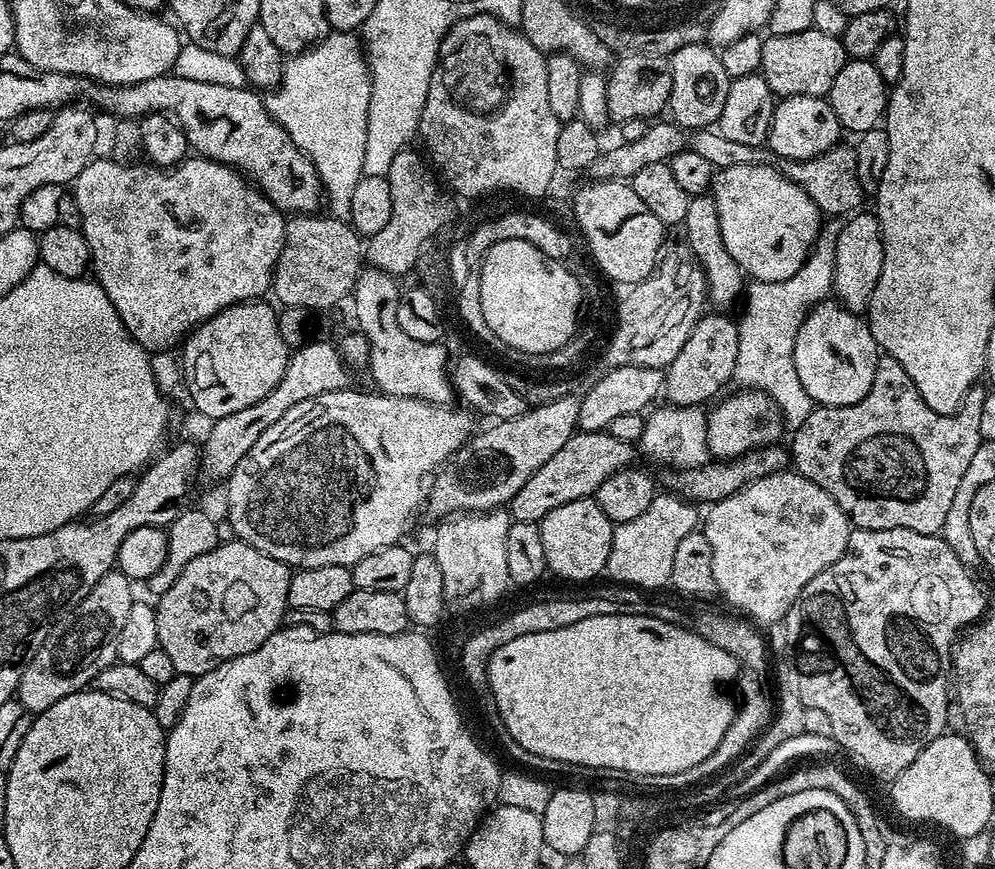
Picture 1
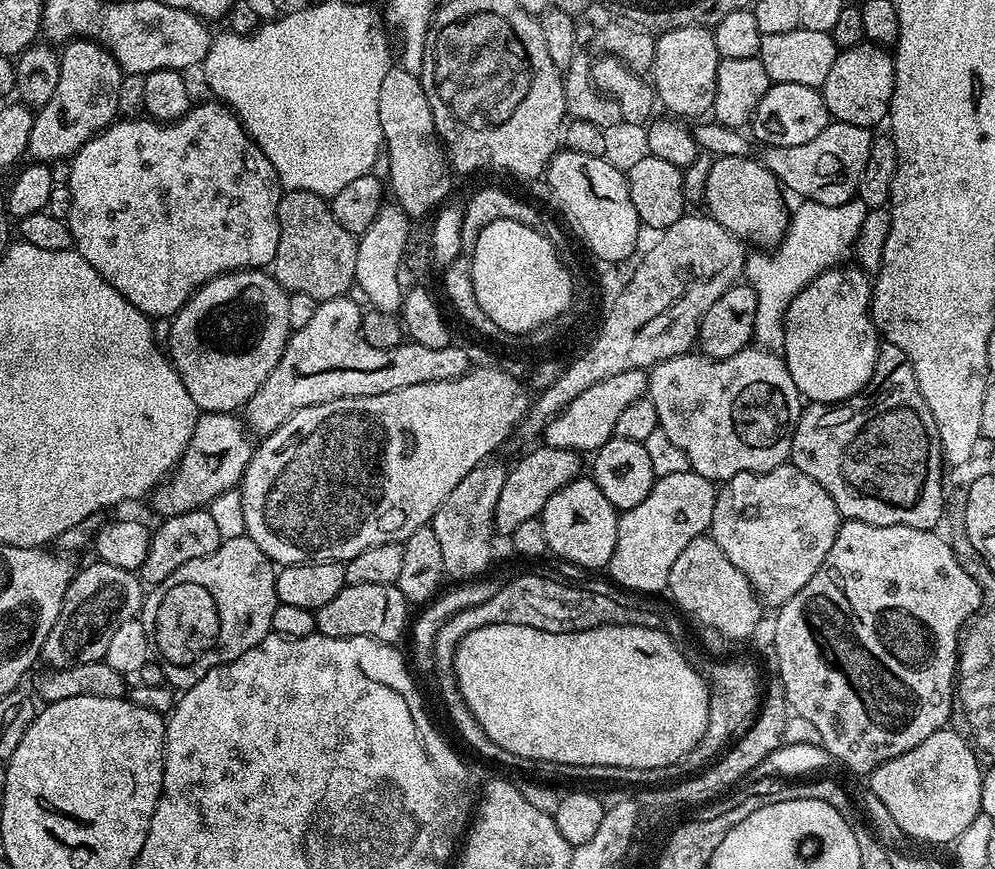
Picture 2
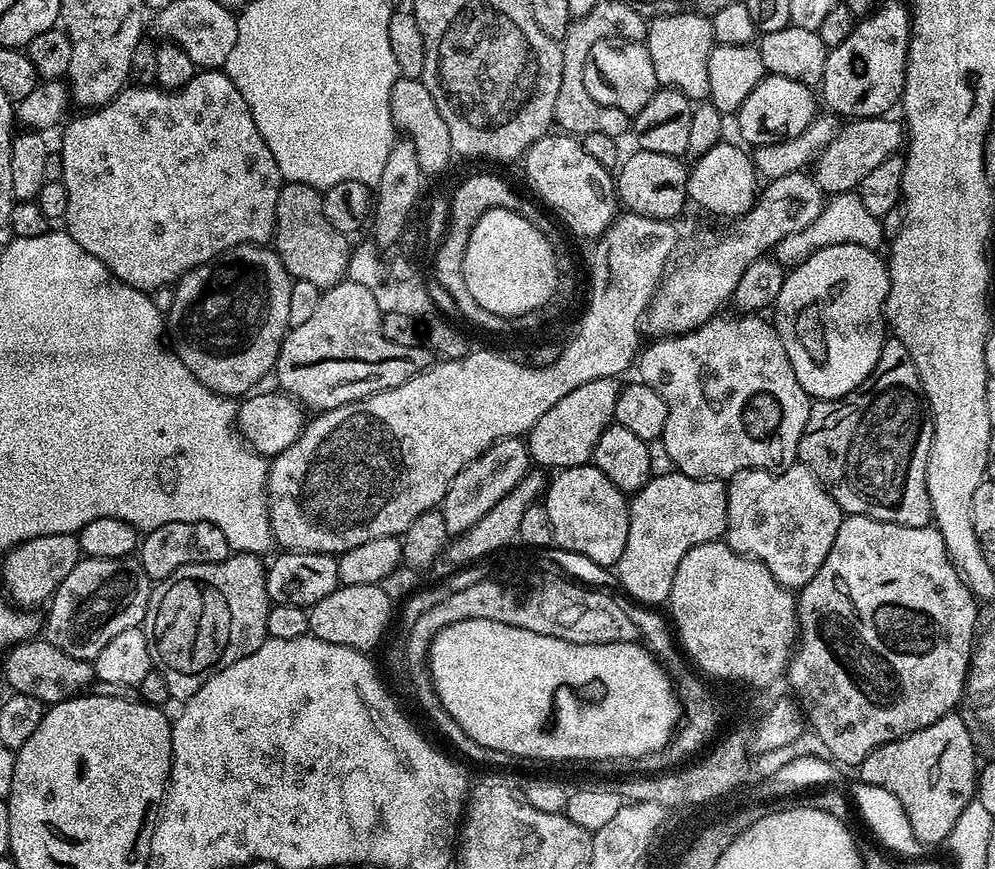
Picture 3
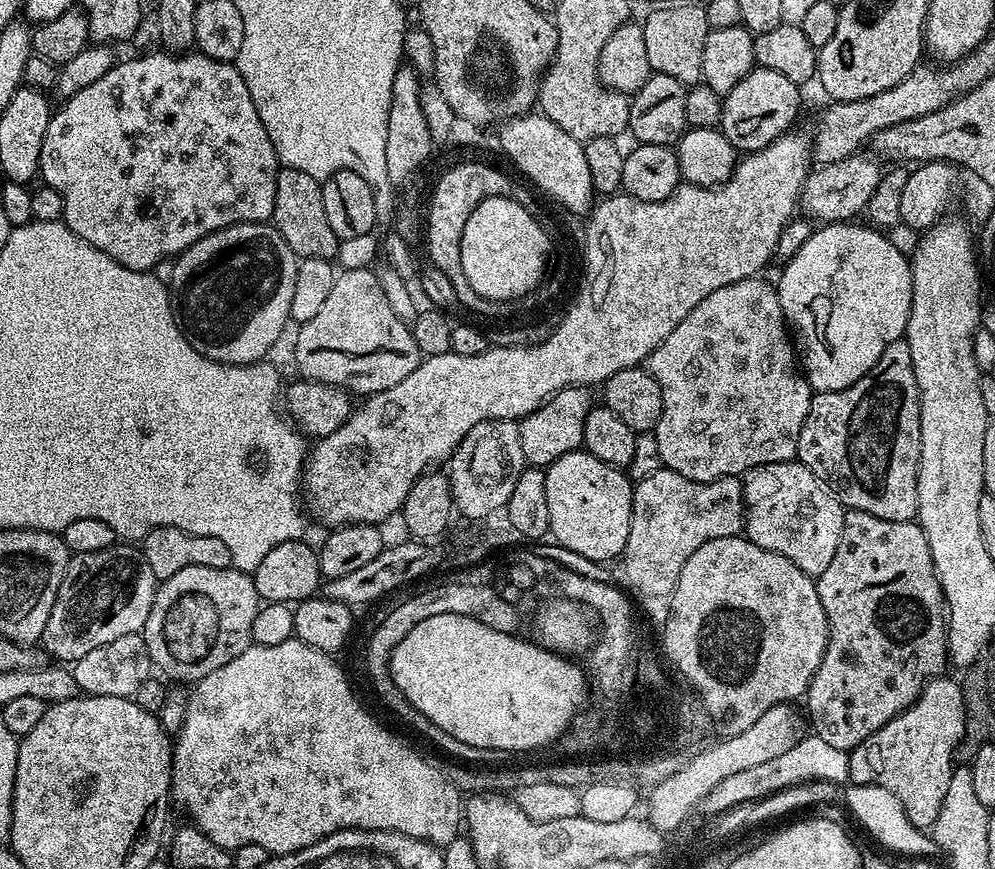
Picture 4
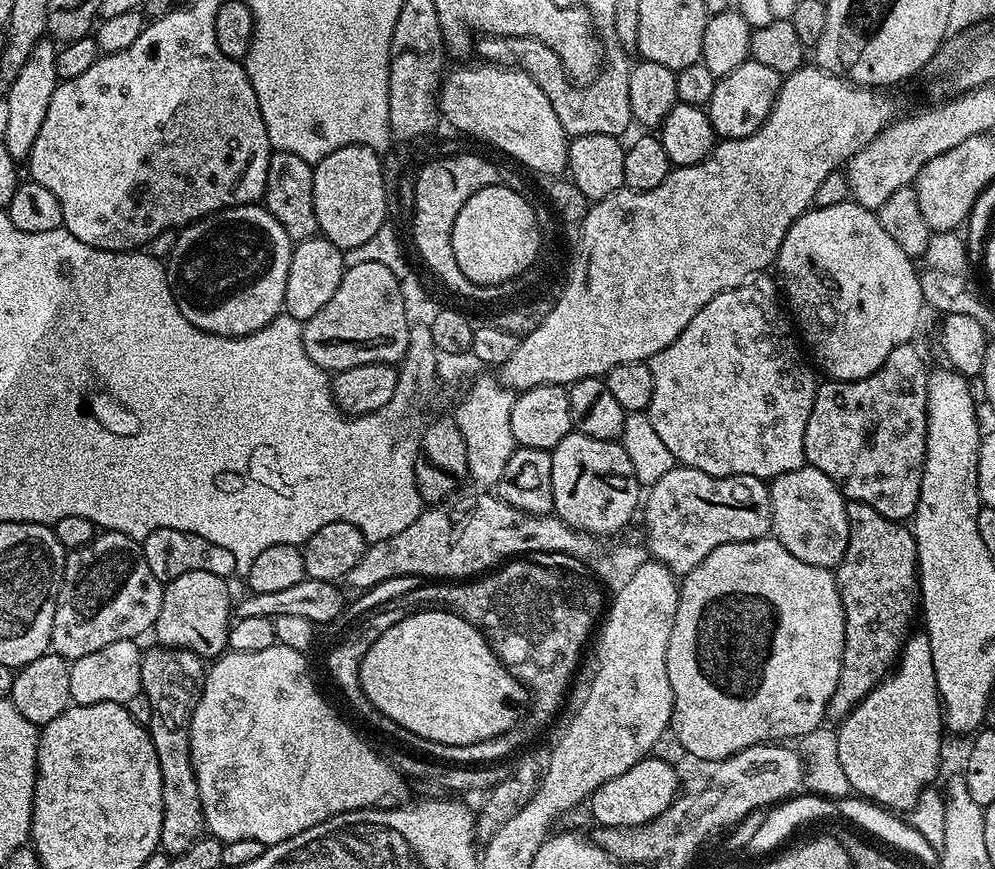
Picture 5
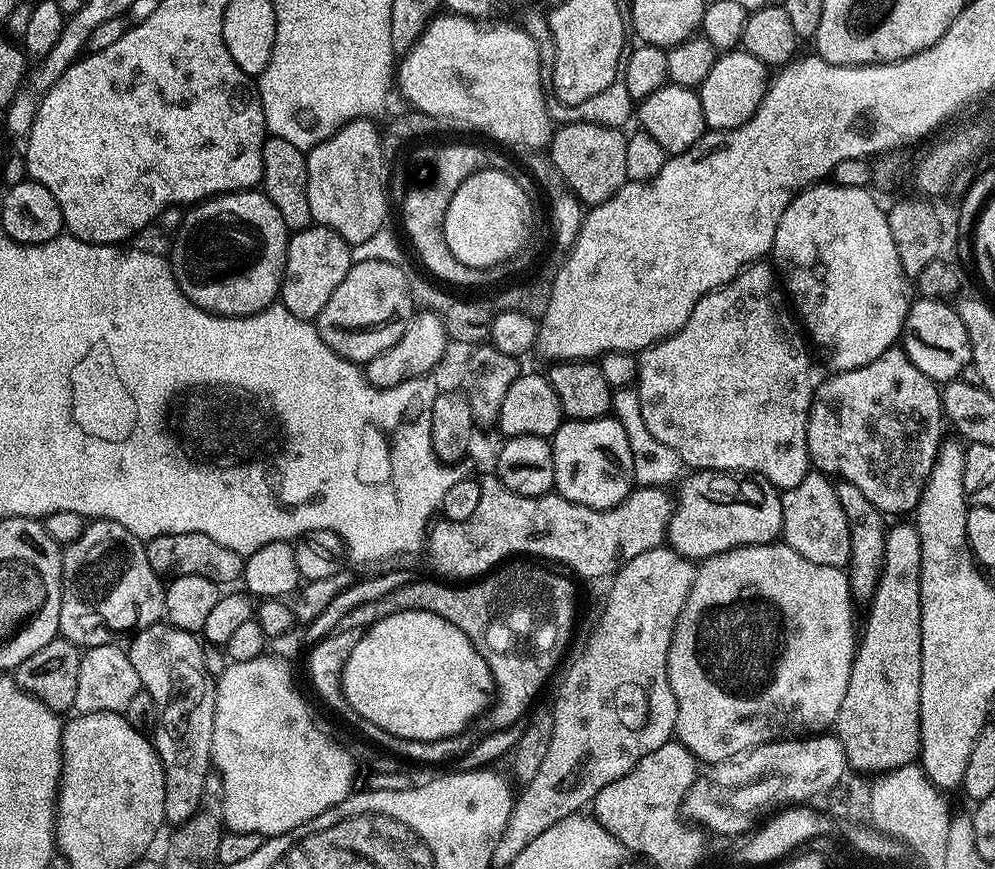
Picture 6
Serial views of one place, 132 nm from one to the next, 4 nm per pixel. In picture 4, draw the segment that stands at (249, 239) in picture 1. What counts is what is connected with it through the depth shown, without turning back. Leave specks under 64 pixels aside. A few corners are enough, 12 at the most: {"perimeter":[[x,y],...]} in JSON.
{"perimeter":[[113,63],[53,111],[63,223],[146,272],[271,221],[235,63]]}

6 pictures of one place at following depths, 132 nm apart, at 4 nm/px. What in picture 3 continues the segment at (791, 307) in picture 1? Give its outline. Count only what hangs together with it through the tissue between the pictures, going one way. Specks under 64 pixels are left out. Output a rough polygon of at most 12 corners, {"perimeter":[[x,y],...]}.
{"perimeter":[[855,191],[825,203],[808,226],[776,244],[795,266],[831,244],[884,240],[881,221]]}

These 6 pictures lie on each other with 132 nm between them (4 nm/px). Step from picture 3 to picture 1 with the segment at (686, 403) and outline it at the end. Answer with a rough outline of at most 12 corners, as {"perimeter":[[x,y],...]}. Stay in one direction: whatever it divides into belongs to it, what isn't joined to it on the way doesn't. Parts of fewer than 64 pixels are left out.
{"perimeter":[[736,390],[708,412],[708,451],[733,460],[786,431],[765,392]]}

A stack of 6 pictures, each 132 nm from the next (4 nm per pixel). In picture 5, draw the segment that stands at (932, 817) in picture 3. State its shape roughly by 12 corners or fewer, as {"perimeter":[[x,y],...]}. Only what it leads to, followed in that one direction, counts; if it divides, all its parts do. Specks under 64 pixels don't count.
{"perimeter":[[928,633],[839,737],[849,789],[920,811],[950,721]]}

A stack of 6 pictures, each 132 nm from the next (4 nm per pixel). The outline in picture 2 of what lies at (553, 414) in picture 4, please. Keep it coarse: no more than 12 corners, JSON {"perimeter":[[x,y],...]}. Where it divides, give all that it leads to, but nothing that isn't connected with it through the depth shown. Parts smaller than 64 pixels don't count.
{"perimeter":[[648,372],[582,390],[543,425],[543,443],[595,454],[645,399]]}

